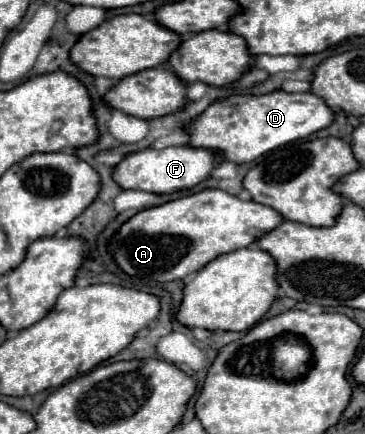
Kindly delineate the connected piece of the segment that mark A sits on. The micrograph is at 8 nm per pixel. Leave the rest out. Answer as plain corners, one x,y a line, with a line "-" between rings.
203,189
131,217
117,233
111,253
115,253
117,265
127,275
141,277
143,281
165,283
197,273
219,255
253,245
283,221
283,215
267,205
243,201
221,189

